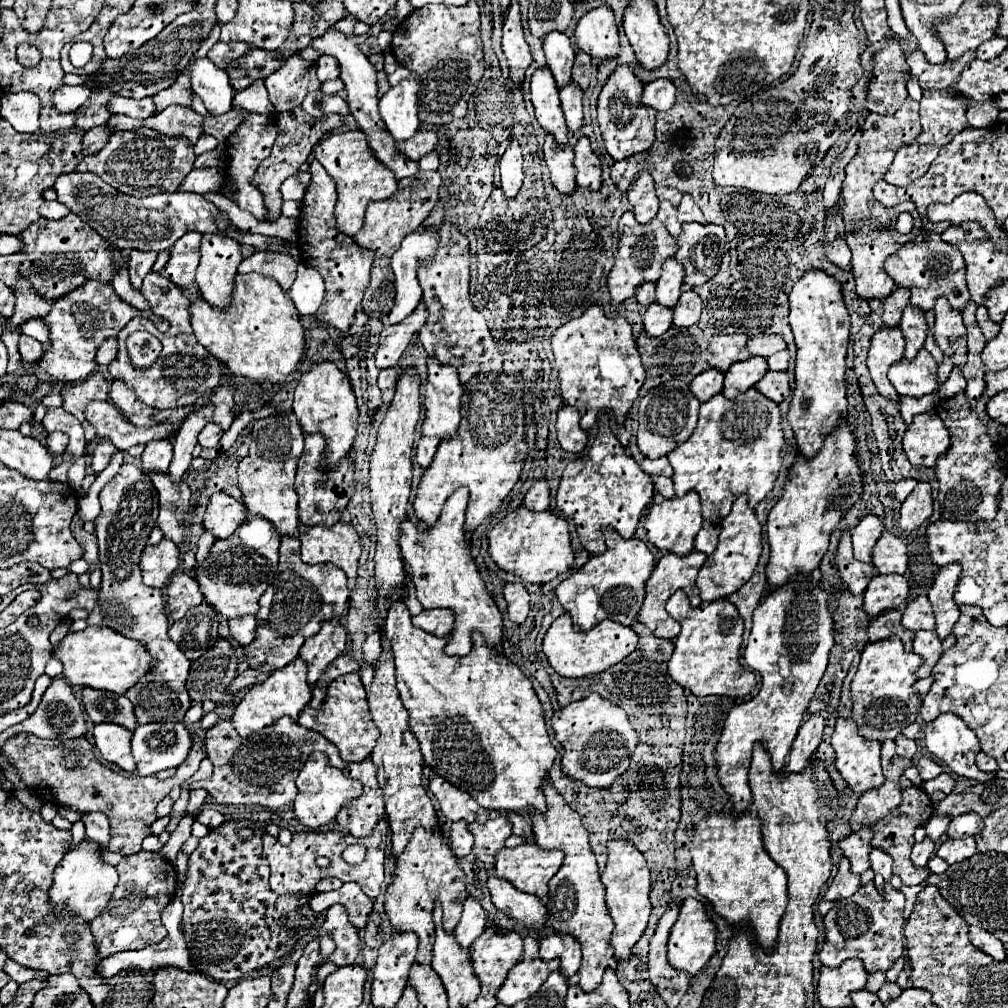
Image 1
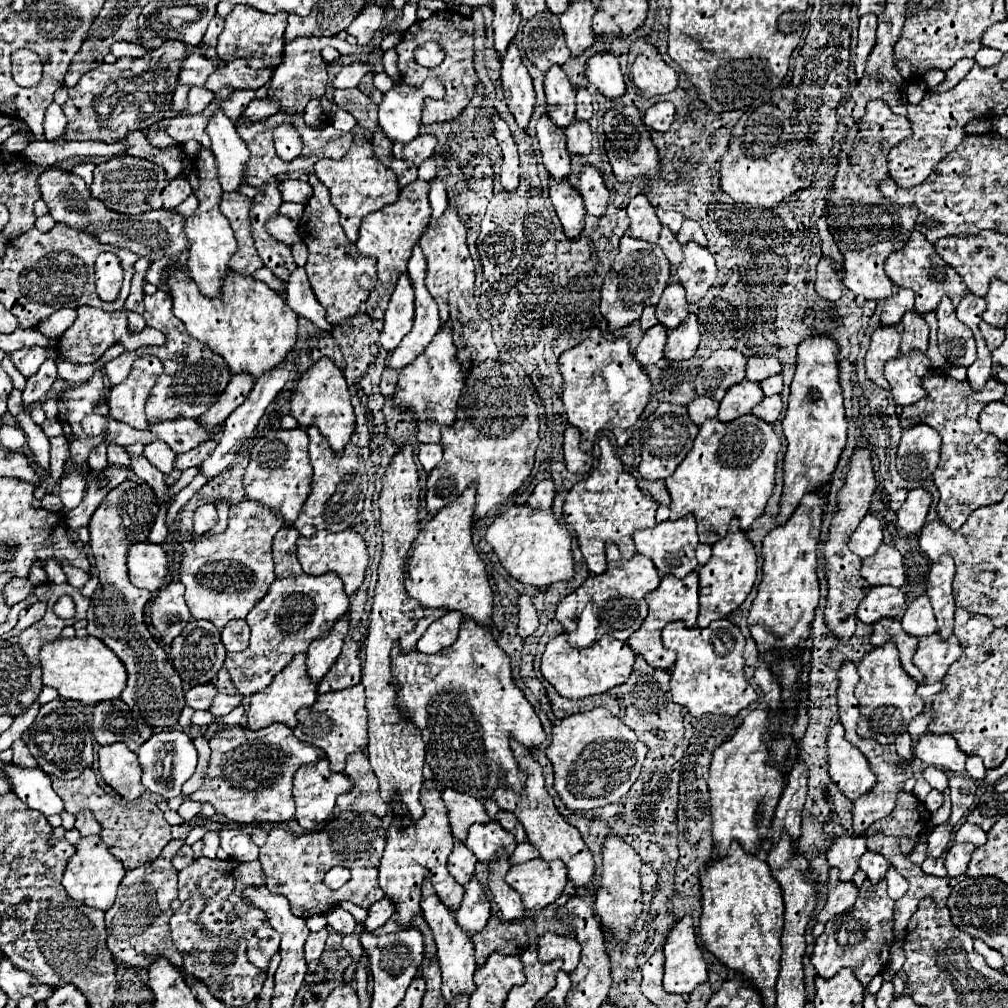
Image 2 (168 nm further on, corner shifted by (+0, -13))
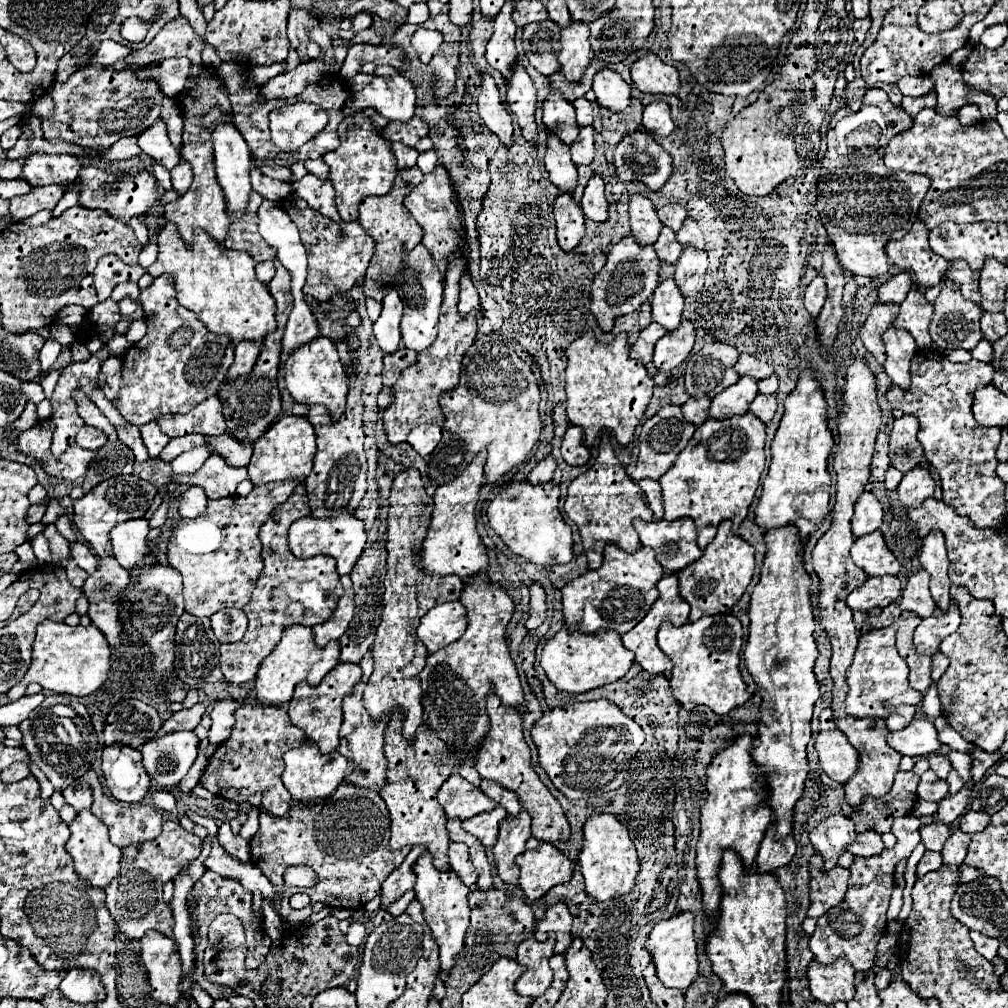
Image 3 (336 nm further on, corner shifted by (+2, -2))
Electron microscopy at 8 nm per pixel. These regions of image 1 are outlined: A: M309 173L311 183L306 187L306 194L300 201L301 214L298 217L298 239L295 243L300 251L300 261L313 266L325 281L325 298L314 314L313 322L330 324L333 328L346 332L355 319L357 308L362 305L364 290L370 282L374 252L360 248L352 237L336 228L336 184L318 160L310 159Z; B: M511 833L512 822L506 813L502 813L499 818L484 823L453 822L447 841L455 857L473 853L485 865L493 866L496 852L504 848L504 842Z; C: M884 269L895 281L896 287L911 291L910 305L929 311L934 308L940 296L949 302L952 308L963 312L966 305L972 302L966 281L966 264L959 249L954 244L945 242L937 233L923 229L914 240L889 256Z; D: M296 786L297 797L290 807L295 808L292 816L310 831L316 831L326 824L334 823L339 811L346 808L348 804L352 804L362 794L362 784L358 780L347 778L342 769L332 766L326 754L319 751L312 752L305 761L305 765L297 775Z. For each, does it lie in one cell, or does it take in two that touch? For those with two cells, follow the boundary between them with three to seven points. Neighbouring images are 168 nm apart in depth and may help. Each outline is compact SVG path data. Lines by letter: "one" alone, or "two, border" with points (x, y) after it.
A: one
B: two, border (467, 823), (465, 827), (473, 838), (472, 852)
C: one
D: one

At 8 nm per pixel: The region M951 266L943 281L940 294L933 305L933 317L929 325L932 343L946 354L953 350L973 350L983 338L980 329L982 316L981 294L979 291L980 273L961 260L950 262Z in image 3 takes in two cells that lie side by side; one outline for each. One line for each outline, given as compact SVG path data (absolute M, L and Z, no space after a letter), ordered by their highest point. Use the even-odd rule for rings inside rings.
M961 260L950 262L951 266L947 272L946 279L951 279L959 288L964 300L972 304L981 305L981 294L979 291L980 273L973 270L969 264Z
M944 279L943 287L933 305L933 317L929 325L929 335L932 343L940 349L939 352L946 354L953 350L973 350L983 338L980 329L980 316L982 308L964 300L961 291L951 279Z

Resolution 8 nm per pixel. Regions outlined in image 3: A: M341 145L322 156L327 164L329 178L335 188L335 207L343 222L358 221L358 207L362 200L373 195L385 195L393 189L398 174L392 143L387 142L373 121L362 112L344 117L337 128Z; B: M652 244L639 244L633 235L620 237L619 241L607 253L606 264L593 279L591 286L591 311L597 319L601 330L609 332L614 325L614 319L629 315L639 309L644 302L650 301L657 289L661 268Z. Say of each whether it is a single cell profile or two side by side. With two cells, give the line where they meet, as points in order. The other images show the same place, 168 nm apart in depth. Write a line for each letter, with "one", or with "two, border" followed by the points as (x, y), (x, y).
A: one
B: one

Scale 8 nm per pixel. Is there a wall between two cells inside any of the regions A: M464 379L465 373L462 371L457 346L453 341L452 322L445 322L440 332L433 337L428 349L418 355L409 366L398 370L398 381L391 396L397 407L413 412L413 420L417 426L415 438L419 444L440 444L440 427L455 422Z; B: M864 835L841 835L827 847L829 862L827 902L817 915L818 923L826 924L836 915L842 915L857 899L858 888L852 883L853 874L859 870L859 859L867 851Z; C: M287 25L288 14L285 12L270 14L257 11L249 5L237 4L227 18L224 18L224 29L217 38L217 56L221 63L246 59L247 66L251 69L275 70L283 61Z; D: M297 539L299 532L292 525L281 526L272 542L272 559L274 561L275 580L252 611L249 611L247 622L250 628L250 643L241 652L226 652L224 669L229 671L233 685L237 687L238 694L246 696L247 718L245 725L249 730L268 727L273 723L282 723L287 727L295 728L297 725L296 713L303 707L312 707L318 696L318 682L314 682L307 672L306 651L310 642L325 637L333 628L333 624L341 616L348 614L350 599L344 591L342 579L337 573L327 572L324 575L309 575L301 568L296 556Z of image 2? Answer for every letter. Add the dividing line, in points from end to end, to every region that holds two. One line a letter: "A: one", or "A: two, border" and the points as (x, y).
A: one
B: two, border (830, 868), (834, 867), (839, 872), (838, 878), (840, 880), (851, 881)
C: one
D: two, border (305, 652), (296, 653), (268, 685), (262, 690), (255, 691), (248, 698)

